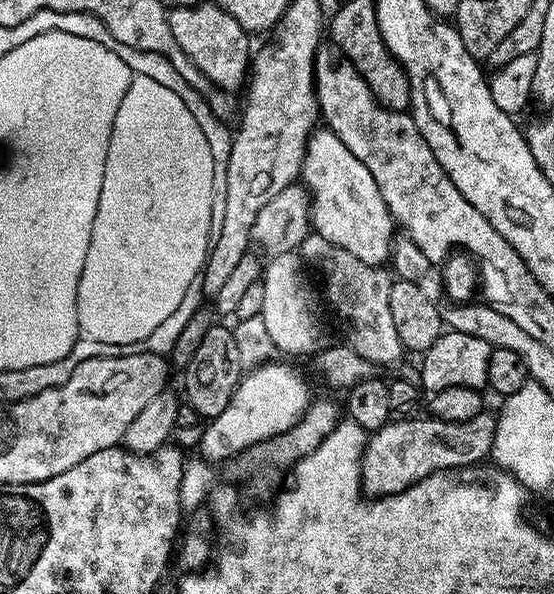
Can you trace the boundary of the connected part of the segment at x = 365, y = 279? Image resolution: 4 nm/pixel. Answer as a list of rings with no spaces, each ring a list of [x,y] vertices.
[[[317,234],[304,238],[300,259],[311,273],[319,272],[322,275],[321,291],[324,293],[325,303],[327,300],[334,307],[334,312],[342,323],[342,332],[346,335],[345,347],[360,354],[360,358],[375,366],[394,364],[404,356],[400,334],[396,334],[392,310],[388,307],[392,276],[385,267],[360,262],[360,258],[348,254],[348,250],[328,242],[328,238]]]

